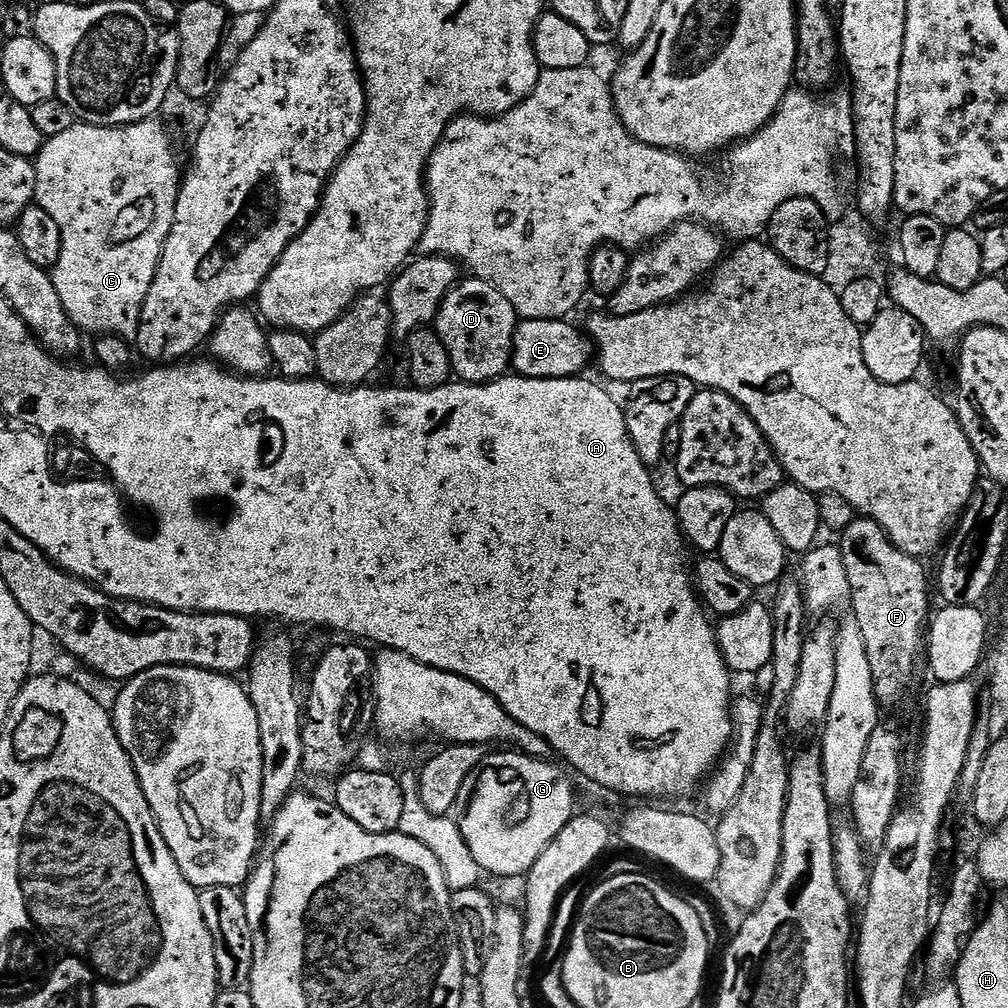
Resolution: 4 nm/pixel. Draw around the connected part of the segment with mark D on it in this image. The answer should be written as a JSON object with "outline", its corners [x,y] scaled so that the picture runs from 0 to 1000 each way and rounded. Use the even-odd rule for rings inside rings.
{"outline":[[[471,276],[457,277],[438,300],[431,327],[446,351],[449,370],[462,381],[483,381],[508,365],[508,344],[514,314],[510,304],[489,282]]]}

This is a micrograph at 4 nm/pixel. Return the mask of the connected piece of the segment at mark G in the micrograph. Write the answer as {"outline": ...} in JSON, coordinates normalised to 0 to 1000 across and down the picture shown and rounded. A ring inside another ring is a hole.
{"outline":[[[492,744],[481,749],[480,757],[472,763],[466,774],[466,785],[455,803],[454,816],[458,830],[476,860],[477,866],[488,869],[519,870],[534,855],[534,851],[554,831],[554,827],[566,815],[571,798],[567,787],[567,778],[563,775],[564,767],[555,757],[543,754],[532,754],[511,744]]]}

